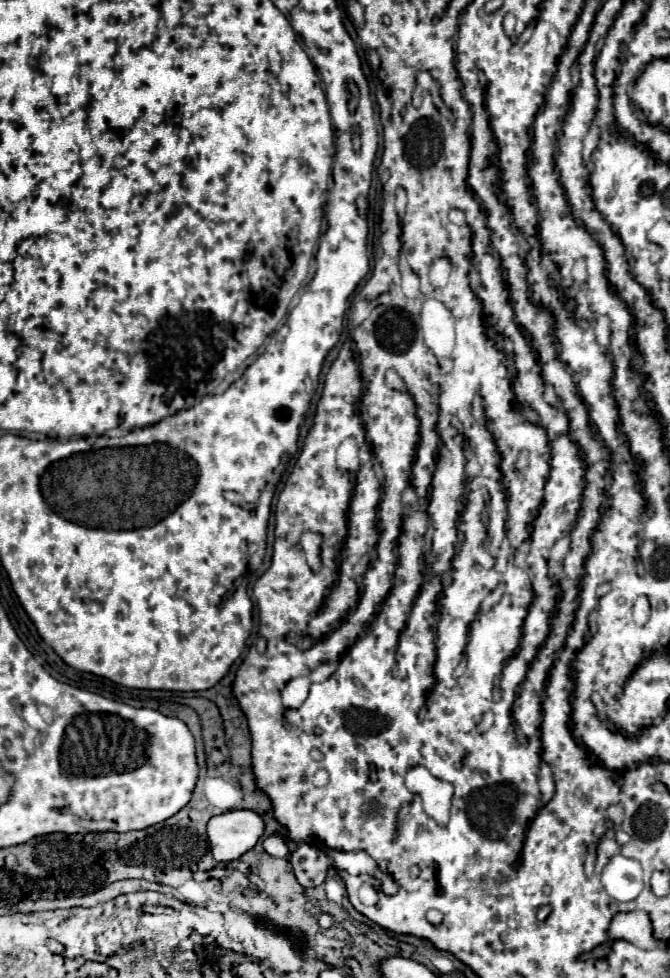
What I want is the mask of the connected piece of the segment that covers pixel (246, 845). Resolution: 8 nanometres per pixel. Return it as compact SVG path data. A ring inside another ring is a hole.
M248 809L220 813L208 821L208 839L216 861L234 861L250 851L264 833L264 821Z

